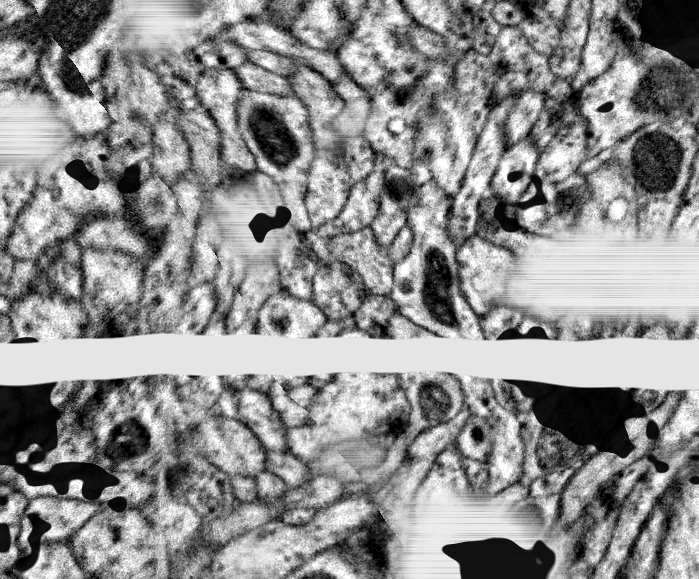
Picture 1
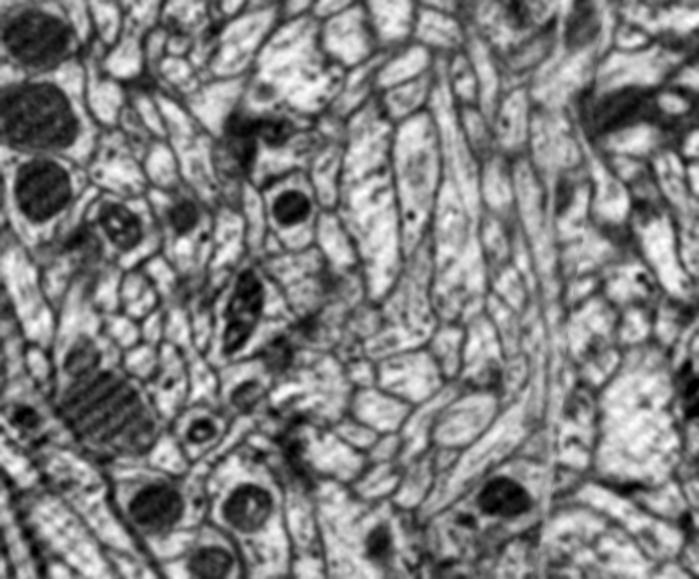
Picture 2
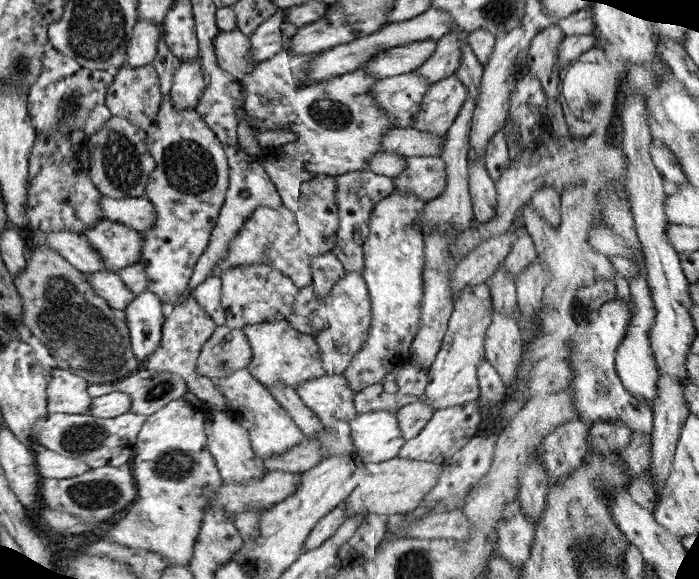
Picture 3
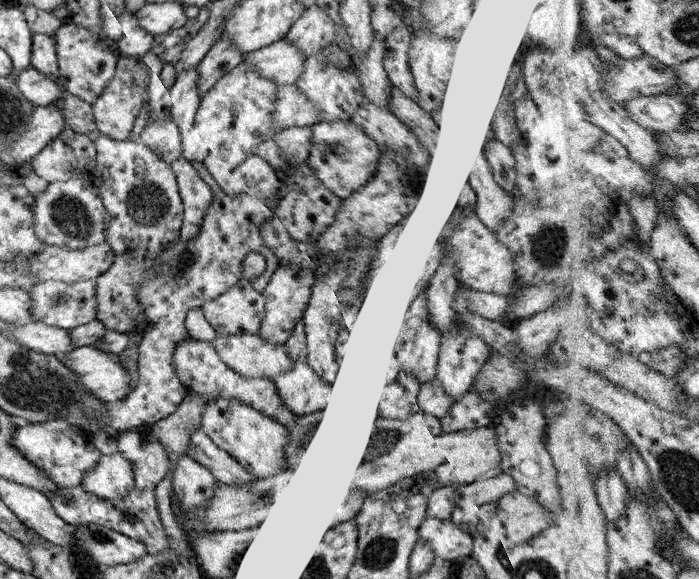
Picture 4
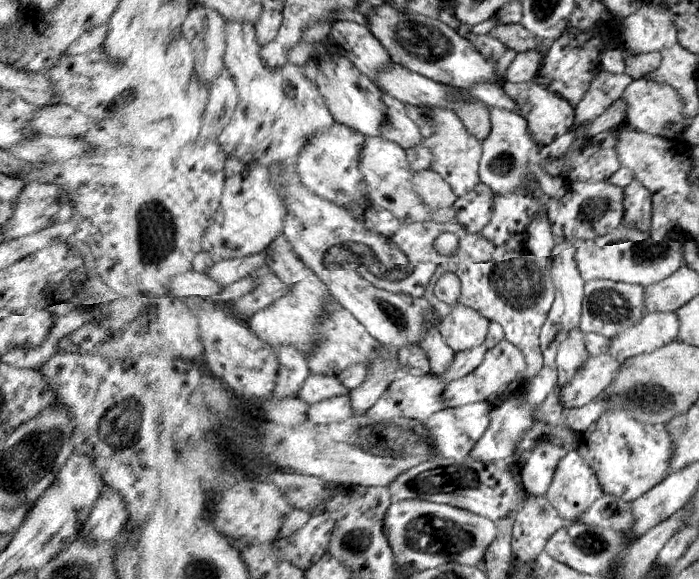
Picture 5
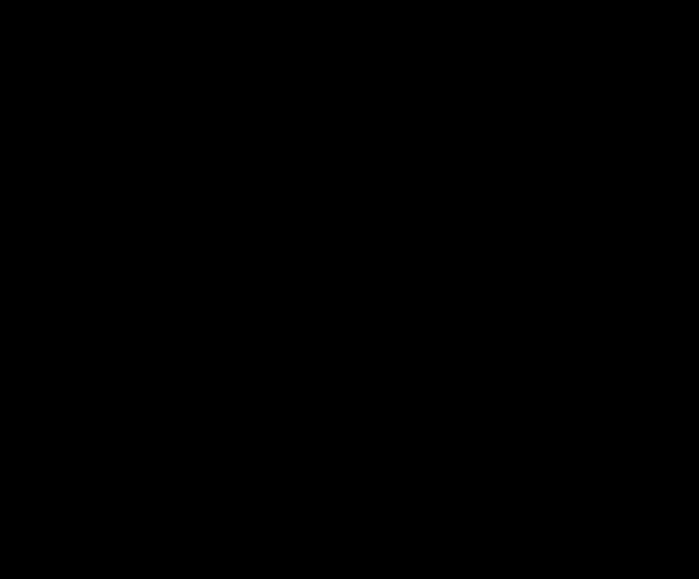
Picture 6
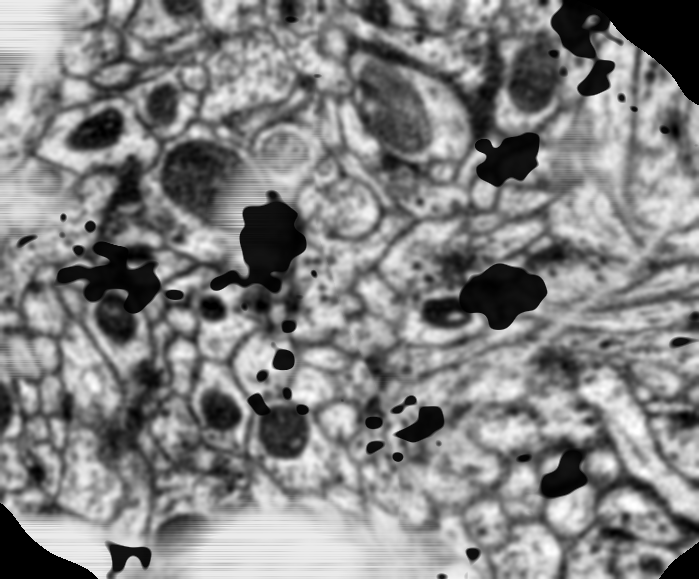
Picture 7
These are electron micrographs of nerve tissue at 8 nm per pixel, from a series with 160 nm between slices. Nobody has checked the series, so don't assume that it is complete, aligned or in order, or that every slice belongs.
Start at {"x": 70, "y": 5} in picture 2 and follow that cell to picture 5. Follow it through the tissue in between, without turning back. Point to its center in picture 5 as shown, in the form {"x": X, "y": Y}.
{"x": 607, "y": 90}

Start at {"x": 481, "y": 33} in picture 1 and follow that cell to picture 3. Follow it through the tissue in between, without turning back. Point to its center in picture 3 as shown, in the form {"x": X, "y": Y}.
{"x": 248, "y": 9}

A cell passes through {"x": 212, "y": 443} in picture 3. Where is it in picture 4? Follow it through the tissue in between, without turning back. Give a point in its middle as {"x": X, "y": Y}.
{"x": 223, "y": 468}

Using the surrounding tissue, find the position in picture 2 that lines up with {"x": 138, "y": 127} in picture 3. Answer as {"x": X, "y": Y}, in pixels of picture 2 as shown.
{"x": 119, "y": 186}

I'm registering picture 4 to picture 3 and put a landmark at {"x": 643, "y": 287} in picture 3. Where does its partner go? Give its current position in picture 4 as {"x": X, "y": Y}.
{"x": 646, "y": 169}

